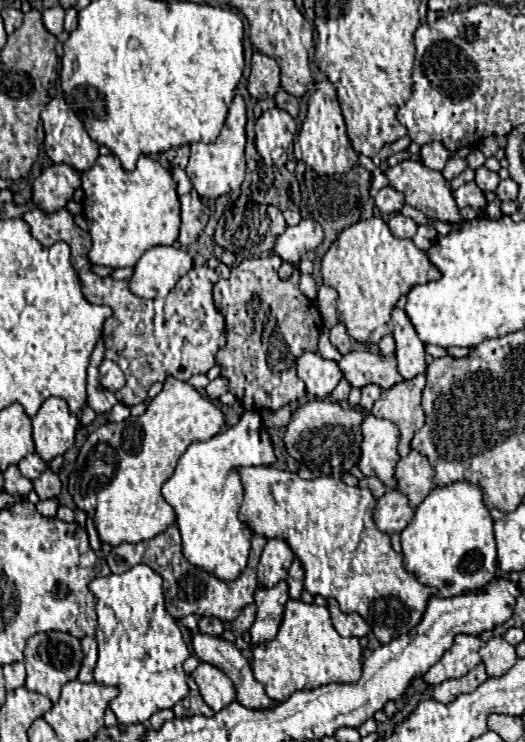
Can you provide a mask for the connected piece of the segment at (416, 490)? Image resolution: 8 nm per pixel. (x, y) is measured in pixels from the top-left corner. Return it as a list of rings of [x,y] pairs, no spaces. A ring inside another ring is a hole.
[[[410,451],[396,463],[394,479],[396,489],[400,489],[408,497],[408,505],[412,509],[416,509],[434,489],[432,467],[428,467],[428,459],[424,459],[424,455],[416,451]]]

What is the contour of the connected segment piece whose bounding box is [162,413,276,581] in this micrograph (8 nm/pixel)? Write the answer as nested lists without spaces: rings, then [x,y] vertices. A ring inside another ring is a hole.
[[[244,413],[240,423],[234,427],[228,427],[226,431],[214,435],[208,441],[192,443],[186,453],[180,457],[174,475],[162,485],[162,497],[164,501],[174,509],[176,523],[182,535],[182,553],[188,559],[188,563],[206,569],[210,575],[218,577],[220,581],[234,581],[242,569],[246,567],[246,559],[250,553],[250,539],[252,533],[248,527],[238,519],[238,509],[242,503],[242,483],[236,475],[234,467],[254,463],[254,465],[272,465],[276,461],[272,441],[268,431],[262,427],[262,419],[258,413]]]

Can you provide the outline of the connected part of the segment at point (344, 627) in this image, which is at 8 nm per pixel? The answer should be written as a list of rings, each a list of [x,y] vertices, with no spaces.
[[[328,599],[328,611],[332,617],[334,629],[342,637],[364,637],[370,633],[368,623],[358,613],[342,613],[334,599]]]

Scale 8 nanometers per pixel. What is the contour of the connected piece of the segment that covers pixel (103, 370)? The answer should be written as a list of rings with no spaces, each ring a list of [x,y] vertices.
[[[104,359],[100,365],[100,385],[108,391],[118,391],[124,385],[124,373],[110,359]]]

